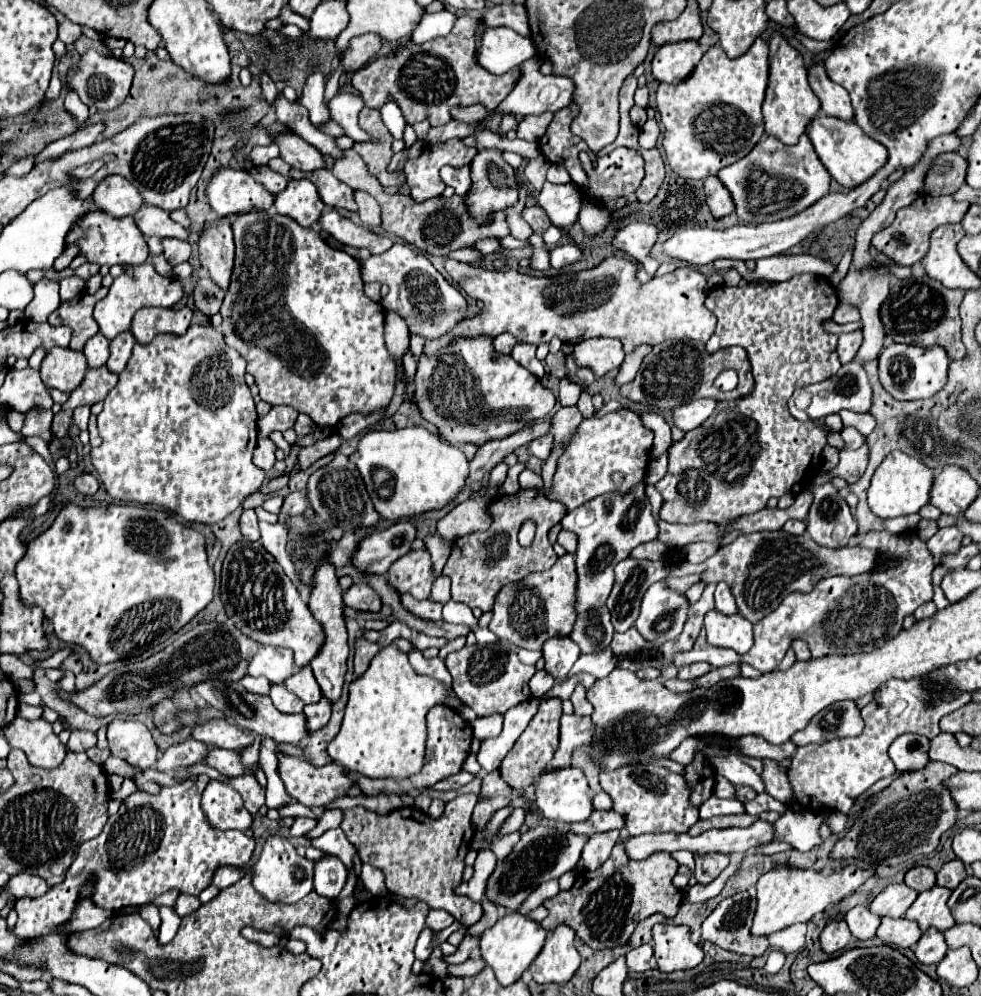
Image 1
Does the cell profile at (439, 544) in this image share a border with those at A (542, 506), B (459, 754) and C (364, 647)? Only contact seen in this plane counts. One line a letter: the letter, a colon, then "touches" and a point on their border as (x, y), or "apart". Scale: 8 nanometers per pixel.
A: touches (448, 558)
B: apart
C: apart

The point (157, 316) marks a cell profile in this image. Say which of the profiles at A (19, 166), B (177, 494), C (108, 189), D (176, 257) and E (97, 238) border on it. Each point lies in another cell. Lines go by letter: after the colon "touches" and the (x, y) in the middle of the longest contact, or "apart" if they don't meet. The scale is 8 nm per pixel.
A: apart
B: touches (163, 333)
C: apart
D: apart
E: apart

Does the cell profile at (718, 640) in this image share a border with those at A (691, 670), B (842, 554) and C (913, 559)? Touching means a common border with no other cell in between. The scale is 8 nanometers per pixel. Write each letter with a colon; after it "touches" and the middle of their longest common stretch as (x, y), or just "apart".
A: apart
B: touches (745, 618)
C: touches (736, 650)

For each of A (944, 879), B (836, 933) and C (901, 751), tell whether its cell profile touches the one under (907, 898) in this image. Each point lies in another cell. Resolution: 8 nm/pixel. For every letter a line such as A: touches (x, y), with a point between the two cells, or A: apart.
A: apart
B: apart
C: apart

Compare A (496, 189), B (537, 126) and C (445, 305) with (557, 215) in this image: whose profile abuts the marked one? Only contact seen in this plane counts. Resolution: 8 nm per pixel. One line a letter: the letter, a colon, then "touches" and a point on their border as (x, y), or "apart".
A: apart
B: apart
C: apart

